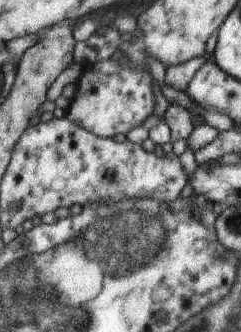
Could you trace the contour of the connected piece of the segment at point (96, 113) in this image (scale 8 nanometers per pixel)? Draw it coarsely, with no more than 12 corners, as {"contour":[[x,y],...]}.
{"contour":[[97,63],[97,90],[79,90],[67,120],[103,138],[155,112],[153,76]]}

